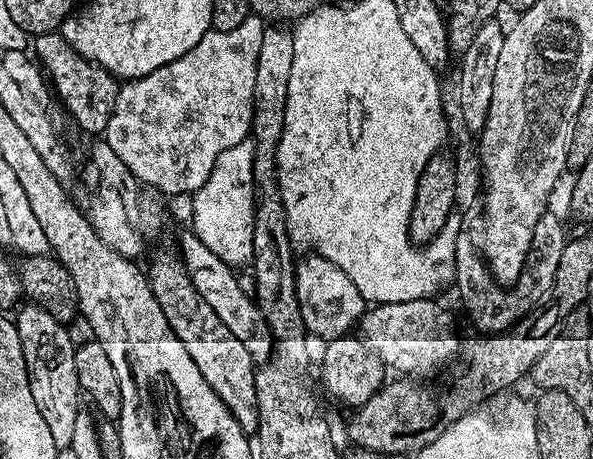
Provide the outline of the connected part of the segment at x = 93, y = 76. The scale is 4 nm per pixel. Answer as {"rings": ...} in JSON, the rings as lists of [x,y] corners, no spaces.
{"rings":[[[62,33],[37,34],[34,35],[33,42],[35,42],[36,54],[34,57],[45,71],[58,101],[63,101],[64,108],[71,113],[76,124],[85,133],[102,135],[107,129],[109,116],[113,112],[115,101],[119,95],[120,79],[116,78],[110,70],[101,68],[96,62],[82,58],[63,39]]]}

